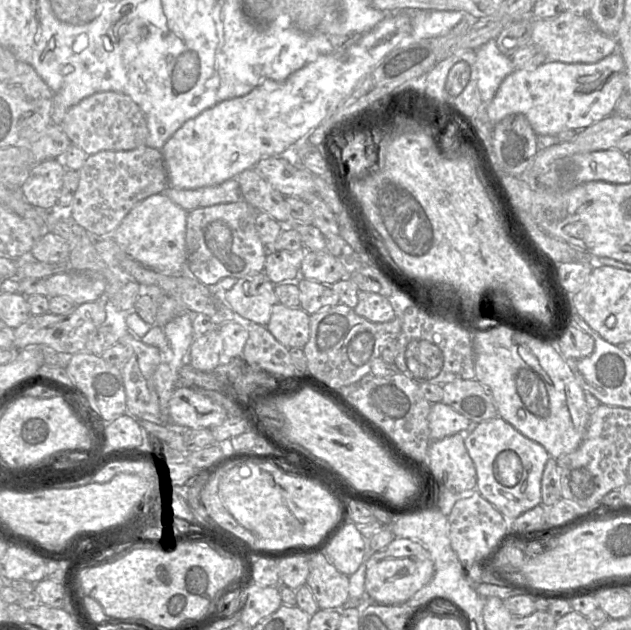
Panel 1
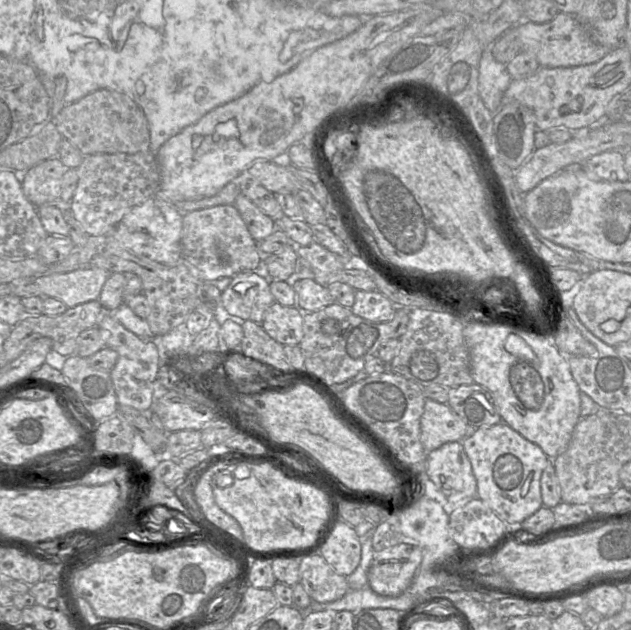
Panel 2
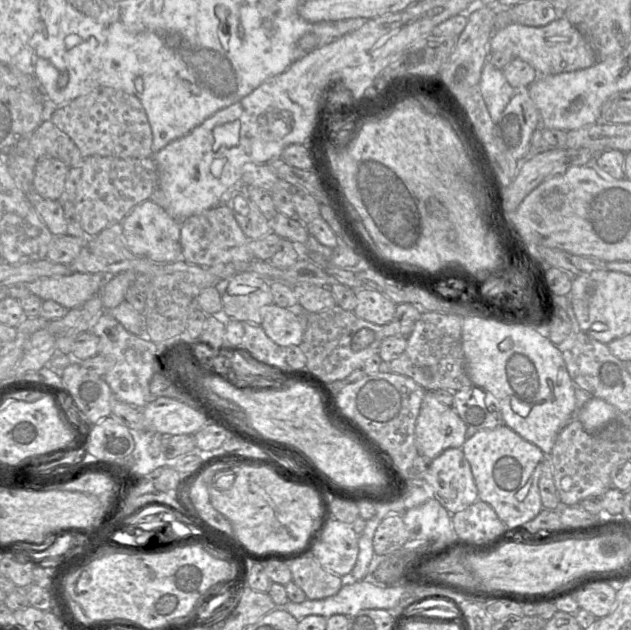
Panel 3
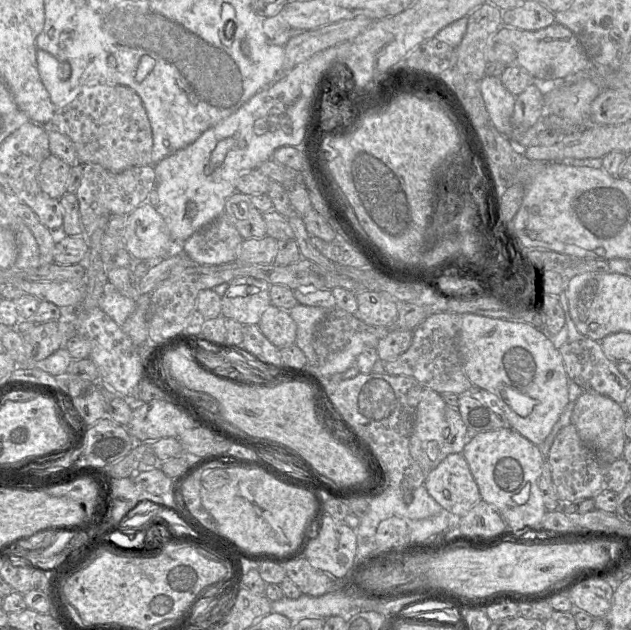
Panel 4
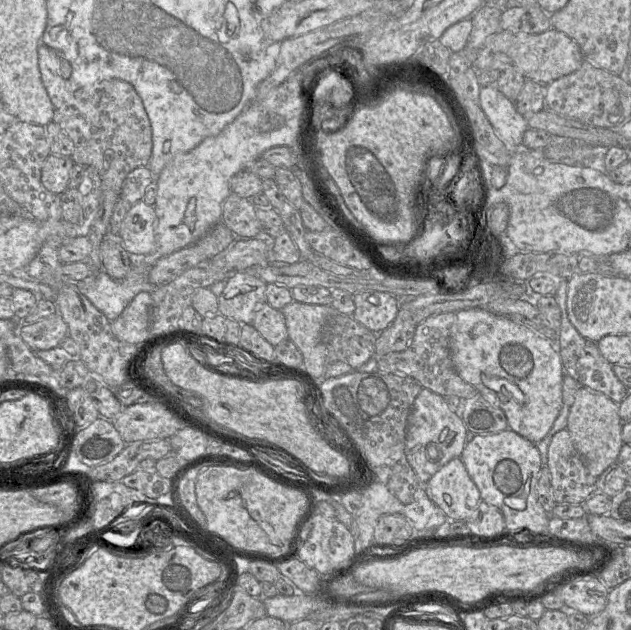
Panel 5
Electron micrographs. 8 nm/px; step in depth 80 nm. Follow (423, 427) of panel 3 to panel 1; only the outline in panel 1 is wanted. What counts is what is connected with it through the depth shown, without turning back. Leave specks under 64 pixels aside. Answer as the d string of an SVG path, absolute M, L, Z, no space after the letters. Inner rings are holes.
M442 402L431 404L428 415L430 443L467 429L470 420Z

